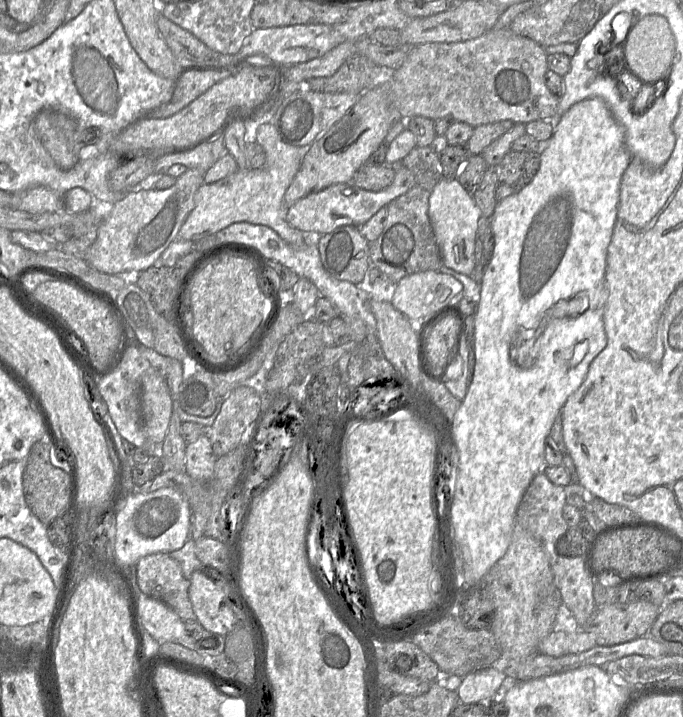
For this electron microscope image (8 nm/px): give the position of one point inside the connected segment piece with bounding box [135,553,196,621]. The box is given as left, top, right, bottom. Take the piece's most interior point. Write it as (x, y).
(159, 576)

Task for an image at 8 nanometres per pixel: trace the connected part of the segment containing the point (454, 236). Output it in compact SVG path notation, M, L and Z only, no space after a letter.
M442 178L430 193L429 219L435 234L443 264L464 275L471 276L476 267L475 246L481 210L473 194L457 178Z

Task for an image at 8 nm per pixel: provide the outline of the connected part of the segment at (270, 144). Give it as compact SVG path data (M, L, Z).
M259 121L252 126L251 136L260 144L266 154L265 164L258 169L238 169L234 174L213 184L202 184L194 195L194 204L182 224L178 239L198 241L237 222L265 225L273 229L286 243L294 249L304 249L303 232L292 227L285 219L284 195L298 173L307 147L293 146L285 143L275 126L269 121Z

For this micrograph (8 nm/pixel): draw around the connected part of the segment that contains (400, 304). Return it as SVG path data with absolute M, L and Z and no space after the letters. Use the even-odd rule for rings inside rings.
M435 270L414 273L395 286L391 303L413 323L421 323L453 303L463 285L449 274Z

